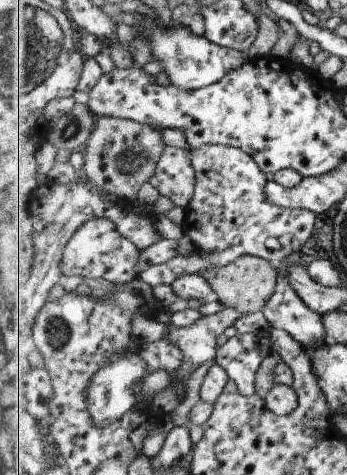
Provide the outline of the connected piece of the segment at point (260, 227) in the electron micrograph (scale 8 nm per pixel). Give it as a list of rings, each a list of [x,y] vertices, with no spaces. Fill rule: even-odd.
[[[204,145],[191,149],[191,155],[197,183],[182,228],[195,248],[189,255],[152,265],[138,278],[153,287],[173,285],[181,276],[224,268],[240,256],[265,258],[278,269],[284,259],[308,245],[314,236],[317,214],[308,209],[275,205],[267,195],[266,173],[244,149]]]

